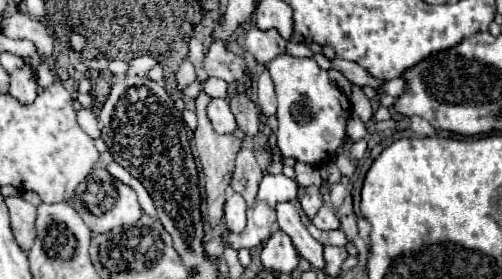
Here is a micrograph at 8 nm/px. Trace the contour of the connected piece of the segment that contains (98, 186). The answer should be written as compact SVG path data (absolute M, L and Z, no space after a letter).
M95 168L91 170L89 178L85 178L85 182L81 182L75 190L75 198L73 198L73 206L77 208L77 212L81 214L83 222L89 226L91 232L109 232L113 228L125 228L125 226L133 226L141 216L143 210L137 202L137 194L133 188L129 188L127 184L115 180L105 168Z

